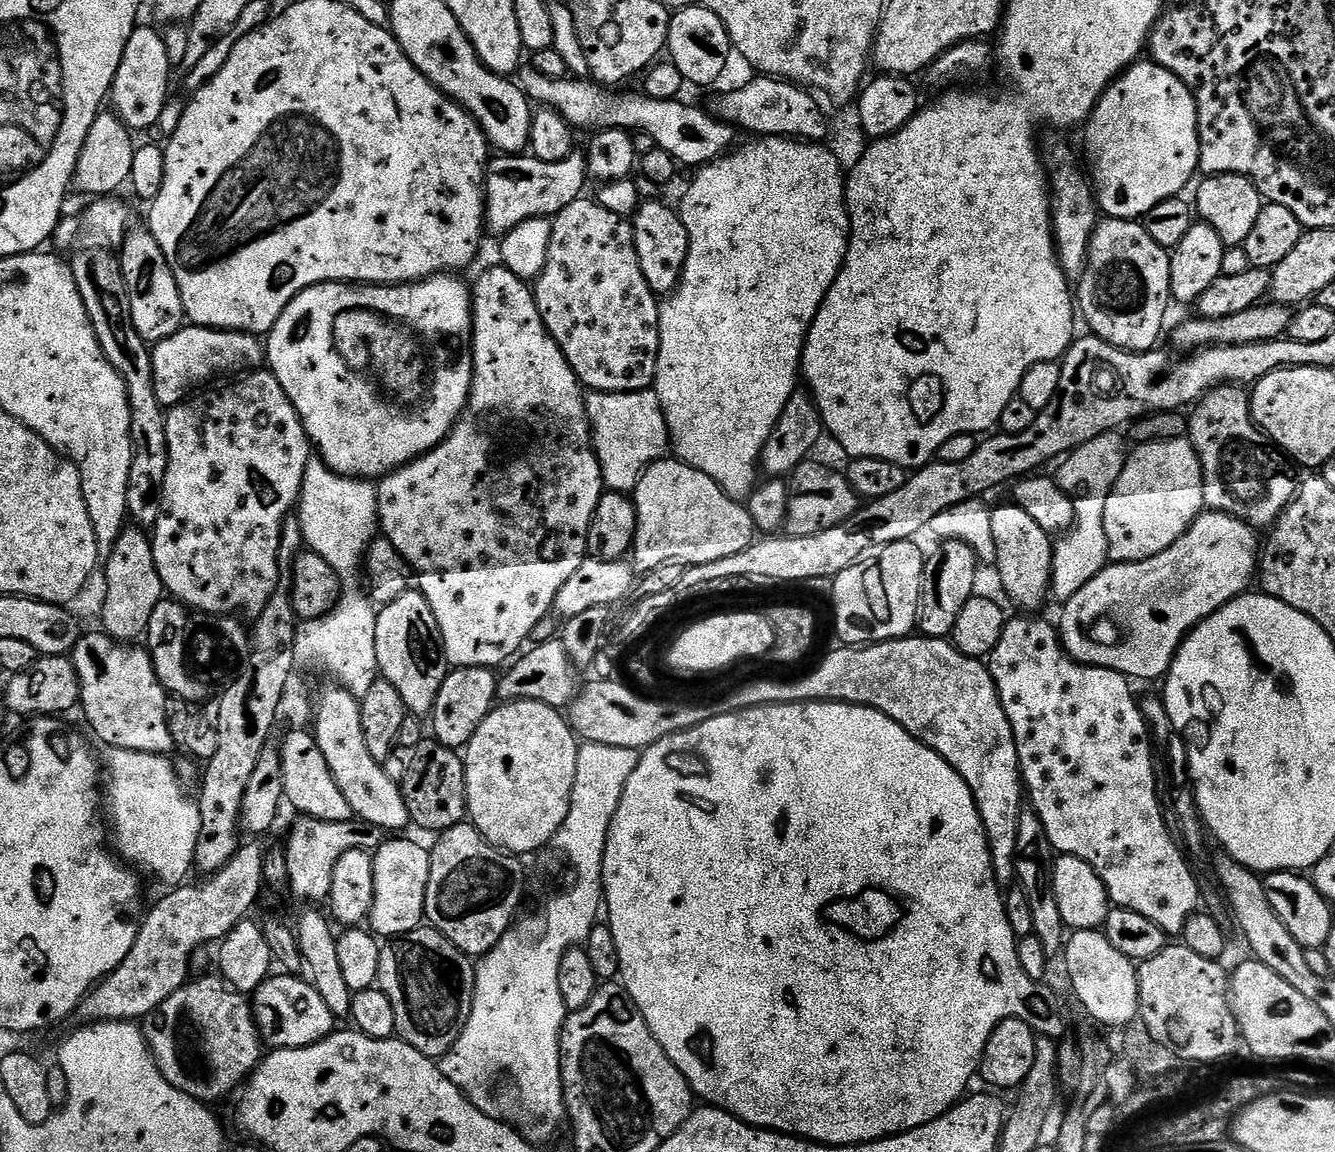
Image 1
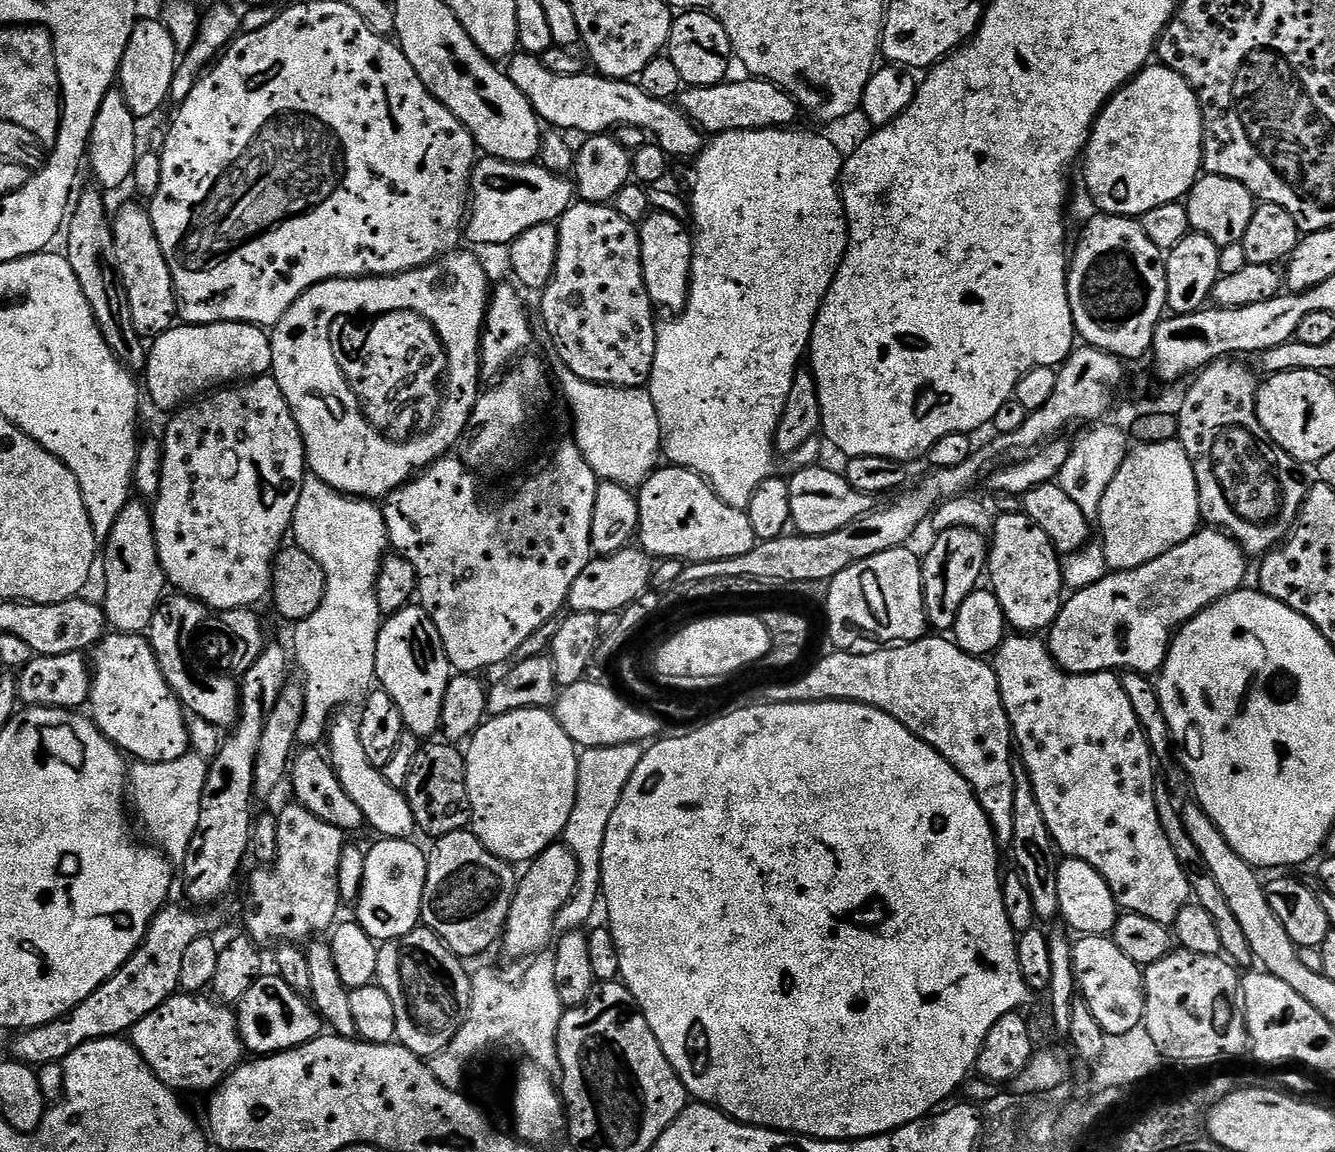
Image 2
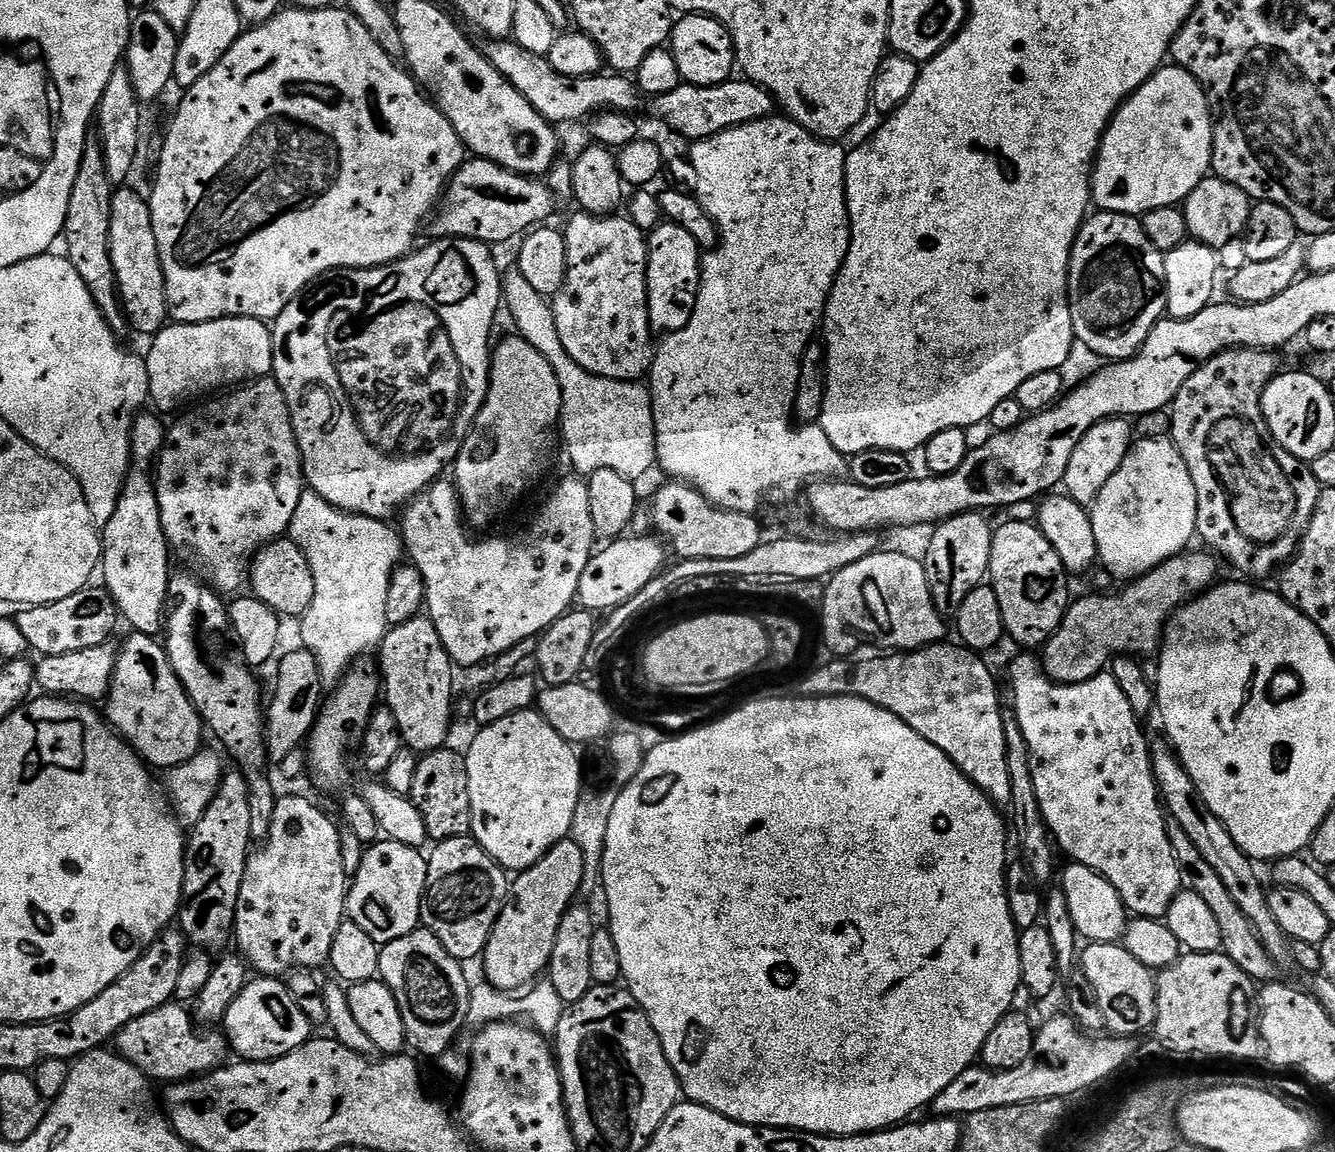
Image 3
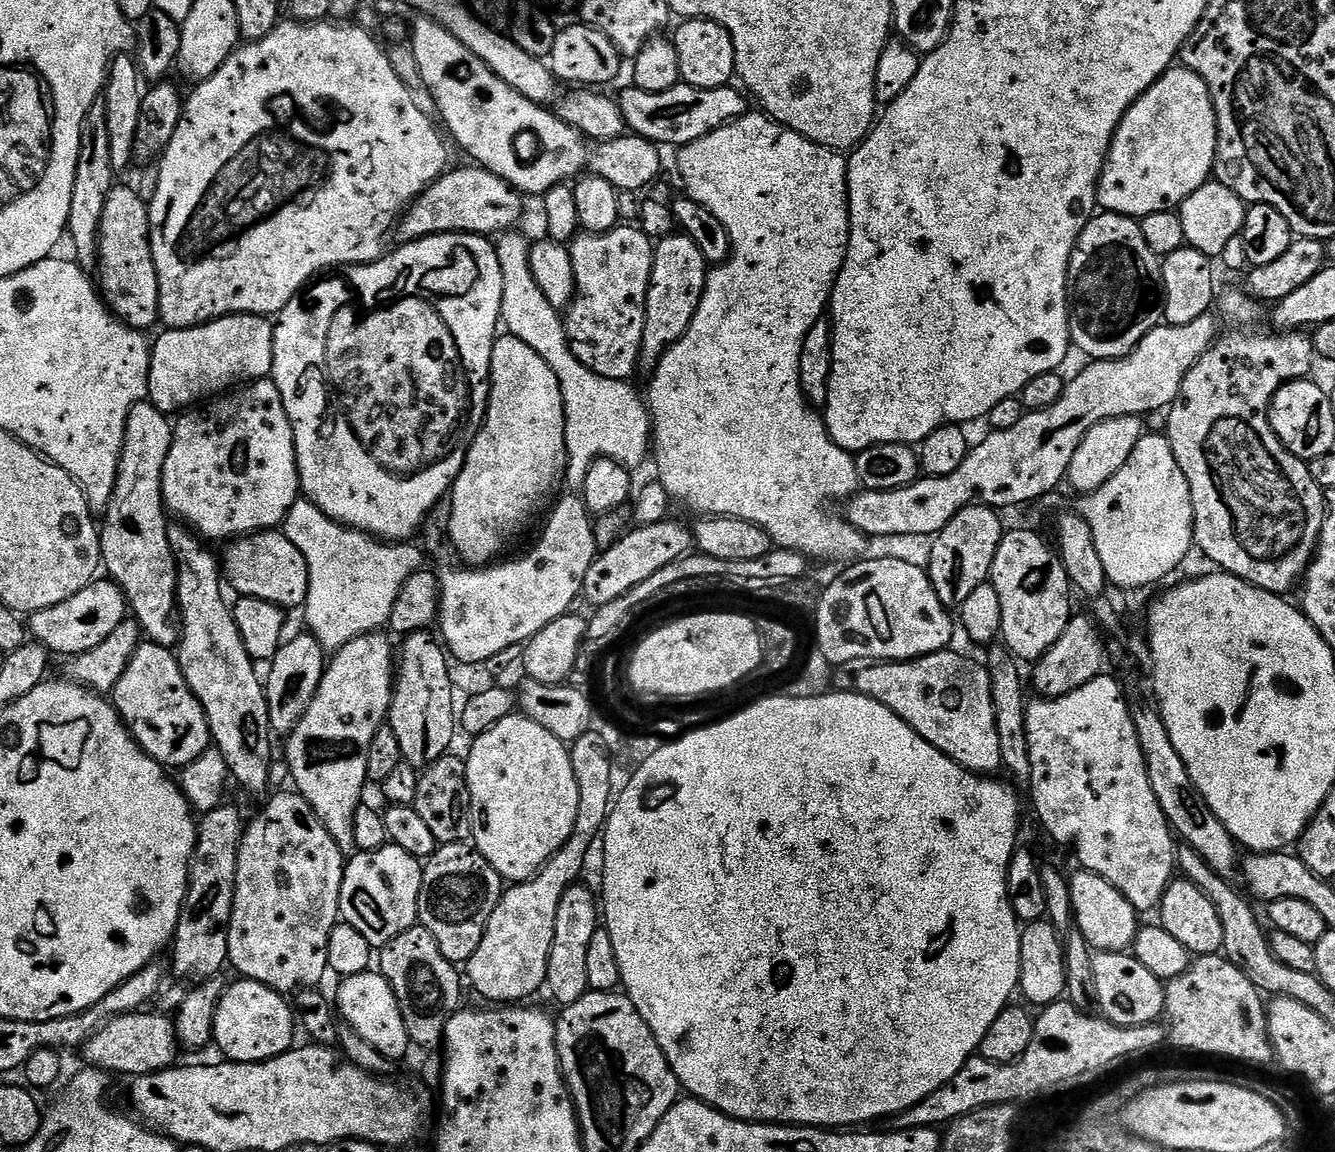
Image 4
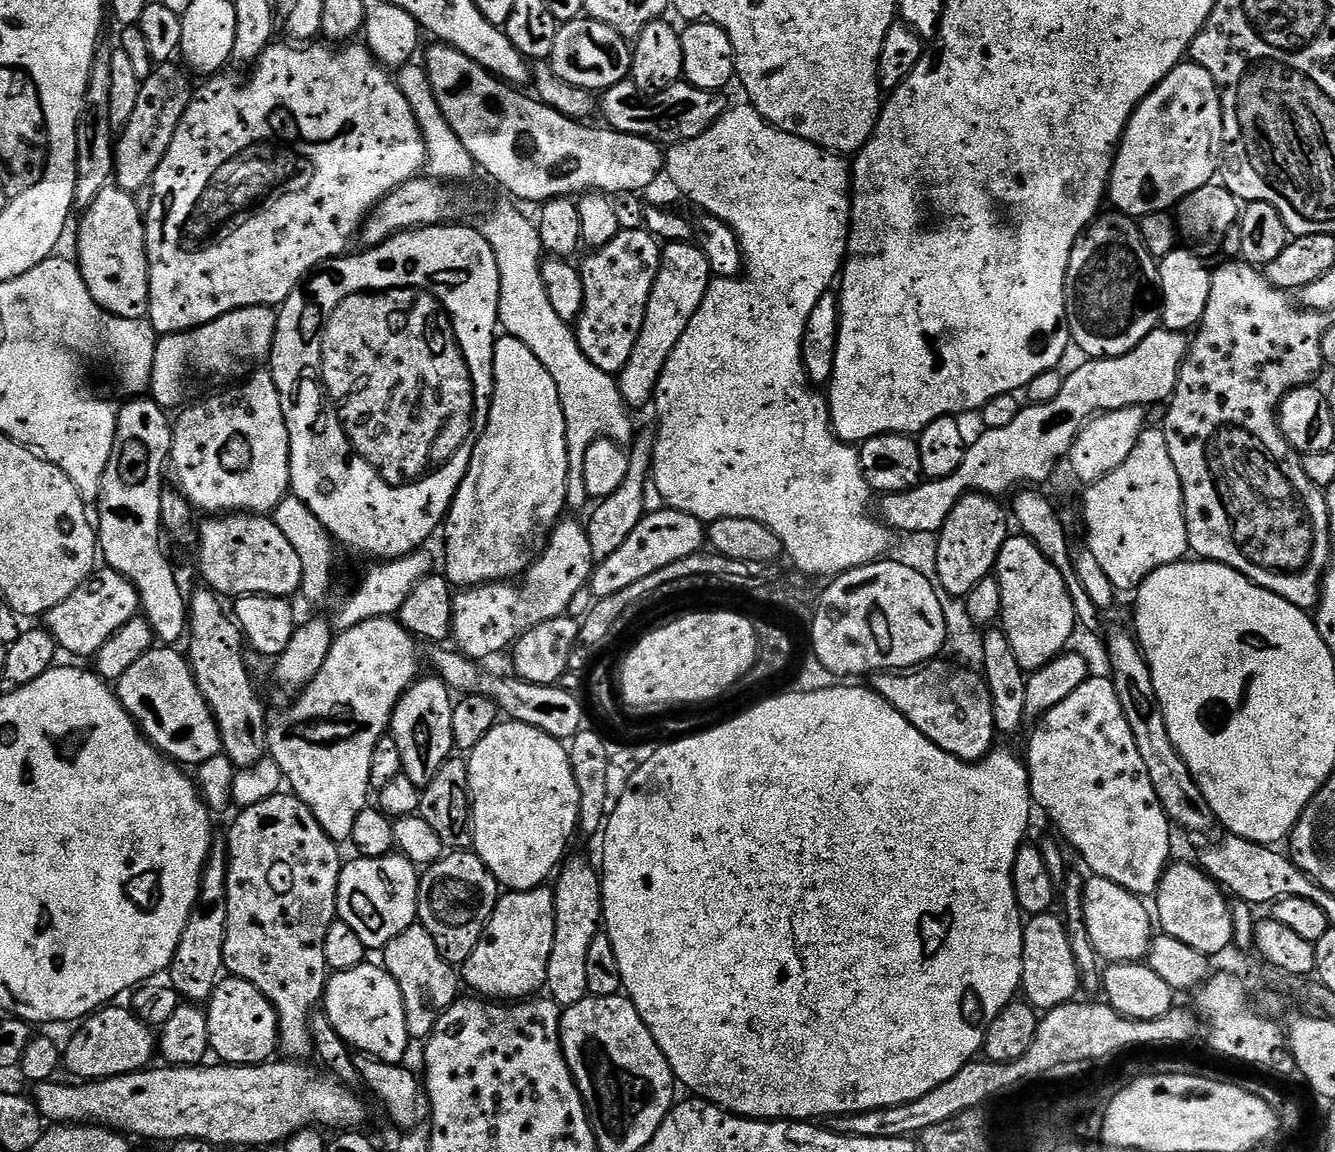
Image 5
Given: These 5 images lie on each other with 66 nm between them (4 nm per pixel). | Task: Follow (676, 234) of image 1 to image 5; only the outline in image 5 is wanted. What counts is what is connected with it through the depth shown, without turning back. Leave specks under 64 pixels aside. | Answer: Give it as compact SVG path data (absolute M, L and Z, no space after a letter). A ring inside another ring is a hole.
M699 243L663 245L660 273L654 282L654 290L650 290L642 334L638 334L638 342L634 342L634 354L630 354L630 362L626 362L626 366L618 374L620 393L629 409L637 410L647 400L649 403L653 399L656 383L674 346L678 346L678 338L686 334L690 318L698 314L698 306L702 306L702 298L706 298L706 290L713 279L712 267Z

